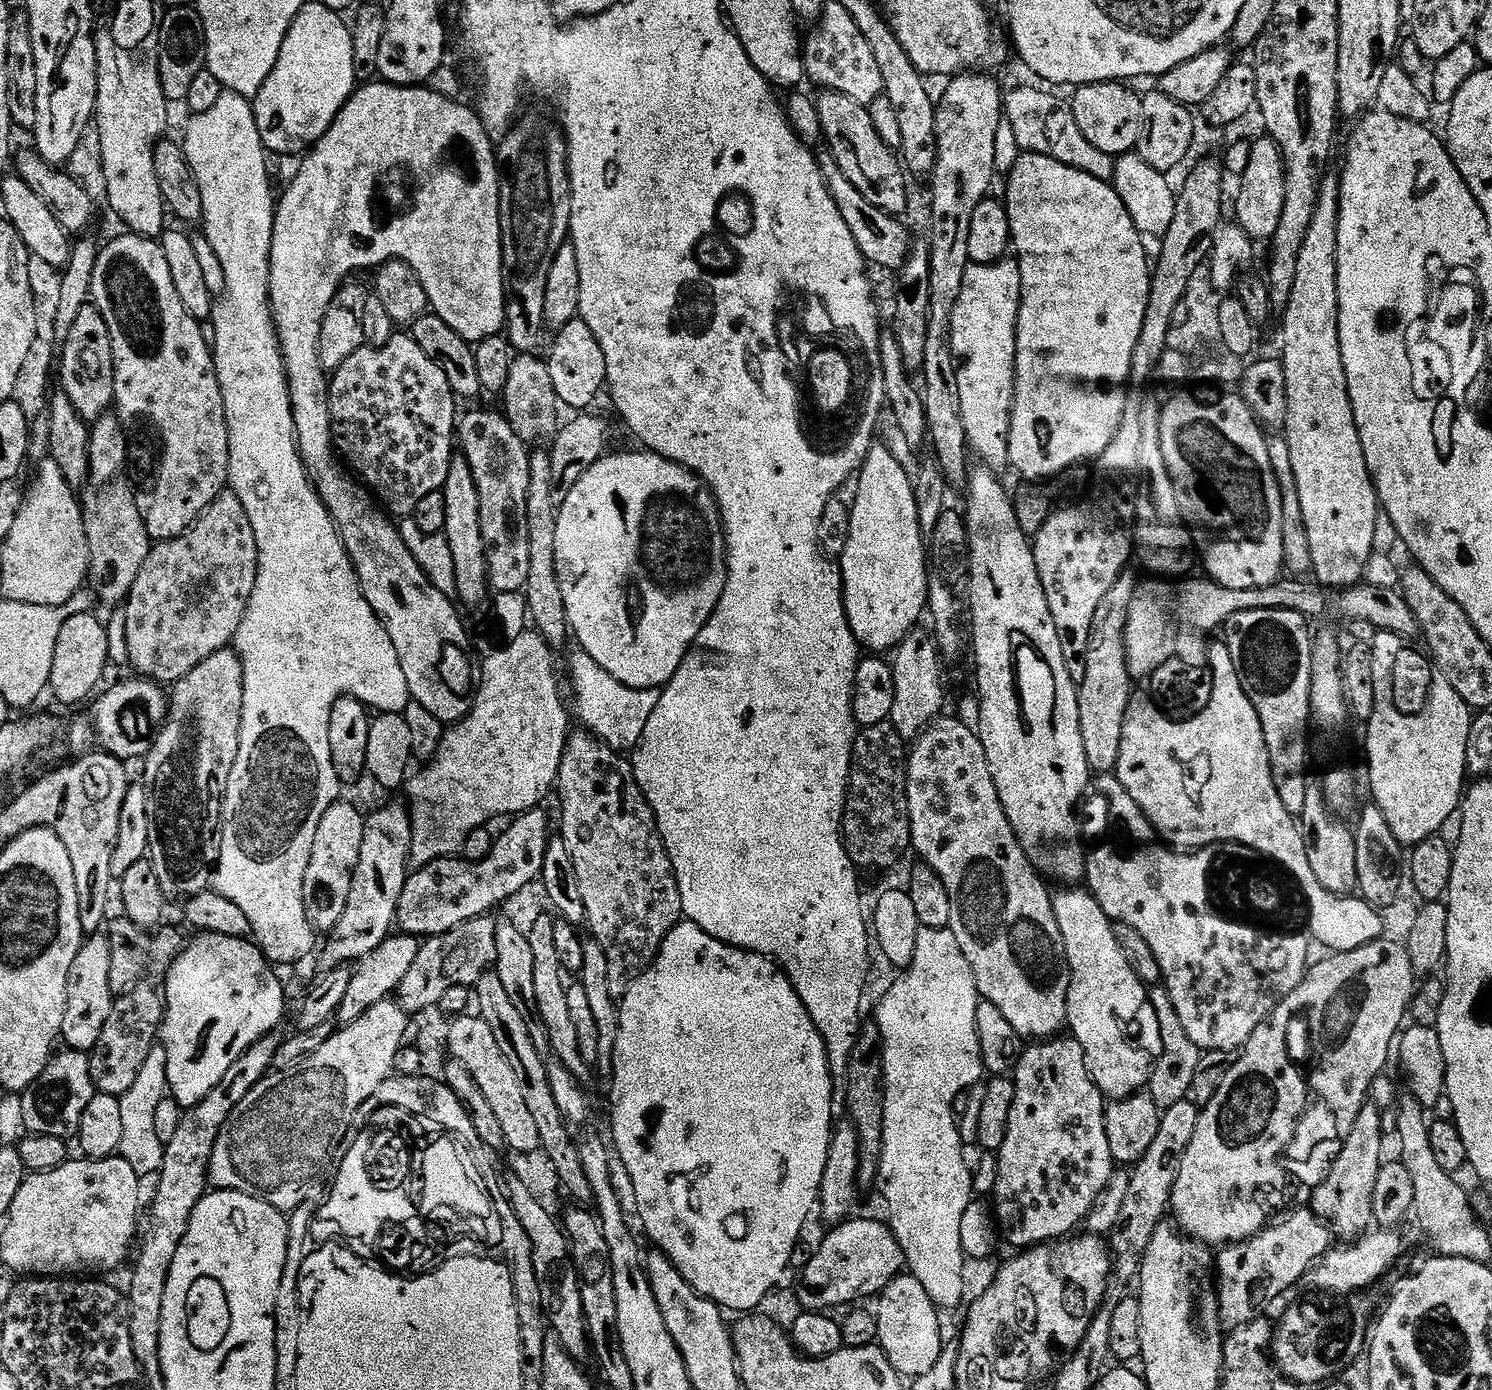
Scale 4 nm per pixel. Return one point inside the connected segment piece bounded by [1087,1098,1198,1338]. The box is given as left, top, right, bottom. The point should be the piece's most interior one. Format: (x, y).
(1148, 1192)

